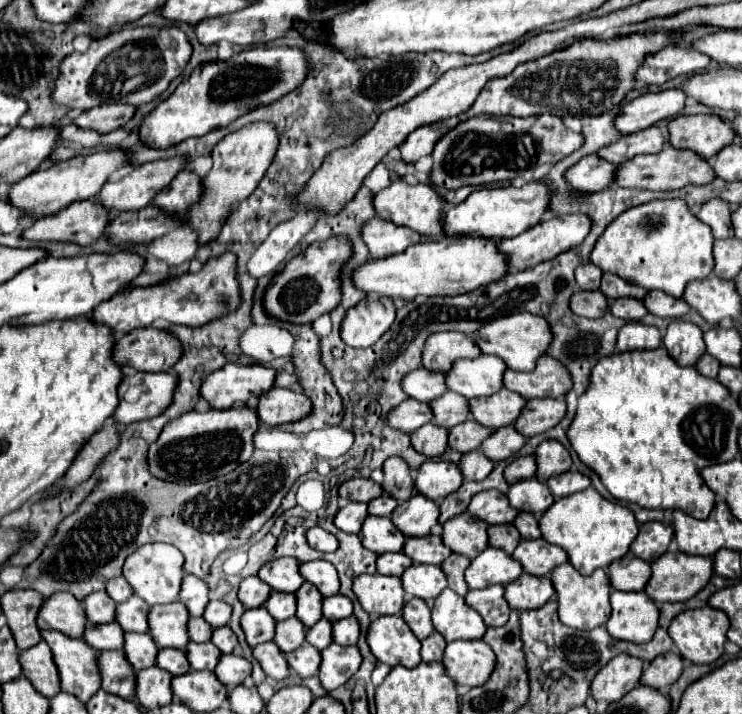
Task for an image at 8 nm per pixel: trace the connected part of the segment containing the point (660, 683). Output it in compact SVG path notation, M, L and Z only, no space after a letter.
M670 651L658 655L646 665L640 683L646 687L654 687L658 691L666 691L680 677L680 673L682 673L682 657Z

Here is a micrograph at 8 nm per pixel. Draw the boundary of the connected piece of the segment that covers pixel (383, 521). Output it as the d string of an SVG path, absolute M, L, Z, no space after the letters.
M368 517L360 531L362 545L374 553L402 551L406 537L392 525L388 517Z

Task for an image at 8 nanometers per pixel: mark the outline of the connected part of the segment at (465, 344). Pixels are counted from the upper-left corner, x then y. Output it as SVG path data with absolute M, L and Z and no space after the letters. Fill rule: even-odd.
M442 331L426 339L422 351L422 367L428 371L446 373L452 361L464 357L472 359L476 355L480 355L480 349L472 337L458 331Z

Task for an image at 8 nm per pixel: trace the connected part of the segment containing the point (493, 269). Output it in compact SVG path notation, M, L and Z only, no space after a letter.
M422 236L420 243L408 247L404 253L390 255L384 259L370 259L364 265L356 267L352 271L352 283L356 289L368 293L376 293L380 297L390 299L414 299L418 295L460 295L474 291L482 285L488 285L490 281L498 281L506 275L506 261L504 255L498 251L498 245L486 239L476 237L440 237L440 239L426 239Z

